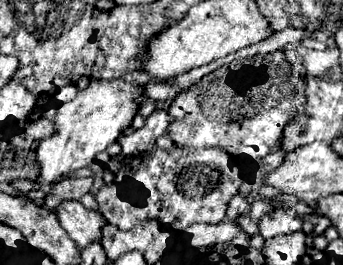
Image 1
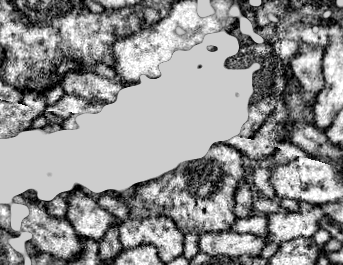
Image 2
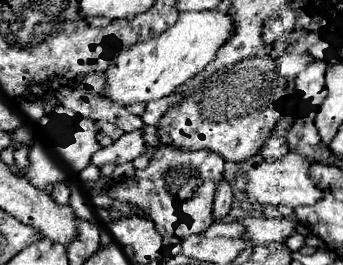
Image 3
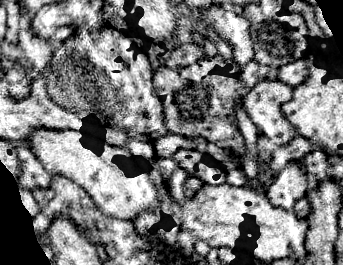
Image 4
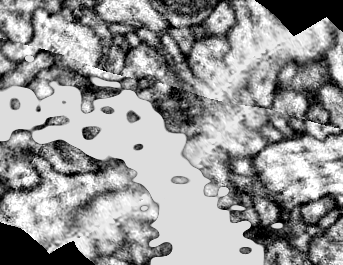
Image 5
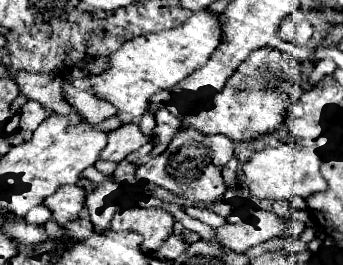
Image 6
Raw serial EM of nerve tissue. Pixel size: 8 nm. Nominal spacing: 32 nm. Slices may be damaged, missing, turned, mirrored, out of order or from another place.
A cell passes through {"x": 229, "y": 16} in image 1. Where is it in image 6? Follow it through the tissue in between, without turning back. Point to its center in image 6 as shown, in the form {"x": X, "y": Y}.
{"x": 156, "y": 62}

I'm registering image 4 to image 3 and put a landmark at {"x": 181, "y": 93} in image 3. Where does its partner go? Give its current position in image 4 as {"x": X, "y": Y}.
{"x": 114, "y": 137}

